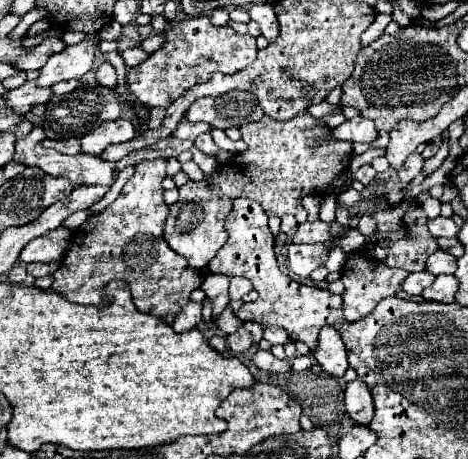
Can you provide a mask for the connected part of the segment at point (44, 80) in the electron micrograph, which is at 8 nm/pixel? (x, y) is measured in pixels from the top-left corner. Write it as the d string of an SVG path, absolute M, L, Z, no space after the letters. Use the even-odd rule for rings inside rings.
M88 34L88 38L84 42L66 46L62 52L50 56L46 66L40 70L36 84L46 88L46 86L54 86L62 80L82 78L88 70L94 68L98 42L100 42L98 34Z

